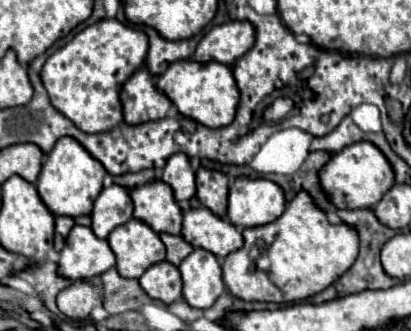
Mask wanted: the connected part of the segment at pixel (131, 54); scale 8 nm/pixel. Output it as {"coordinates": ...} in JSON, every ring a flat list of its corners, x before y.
{"coordinates":[[103,18,81,30,71,42,53,52,43,66,41,78,51,104,65,114,79,130,97,134,123,122,121,88,125,80,141,68,149,50,149,38,143,30,127,26,117,18]]}

